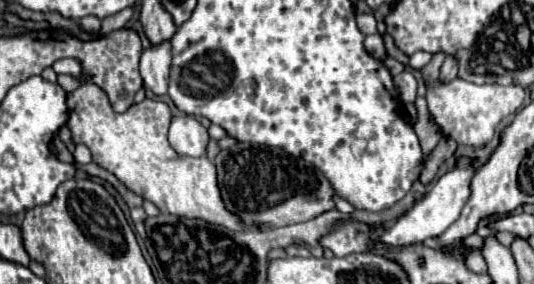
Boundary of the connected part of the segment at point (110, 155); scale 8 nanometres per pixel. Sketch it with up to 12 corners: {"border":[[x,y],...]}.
{"border":[[90,83],[66,125],[94,163],[162,213],[256,229],[214,163],[174,153],[168,105],[114,113]]}

